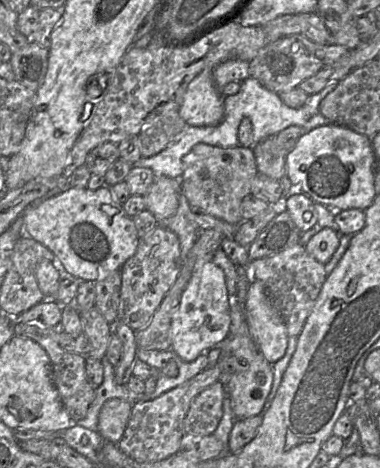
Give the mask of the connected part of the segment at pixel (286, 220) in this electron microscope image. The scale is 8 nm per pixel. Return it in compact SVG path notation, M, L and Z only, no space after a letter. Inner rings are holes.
M281 211L247 247L250 261L275 255L300 243L301 234L289 213Z

